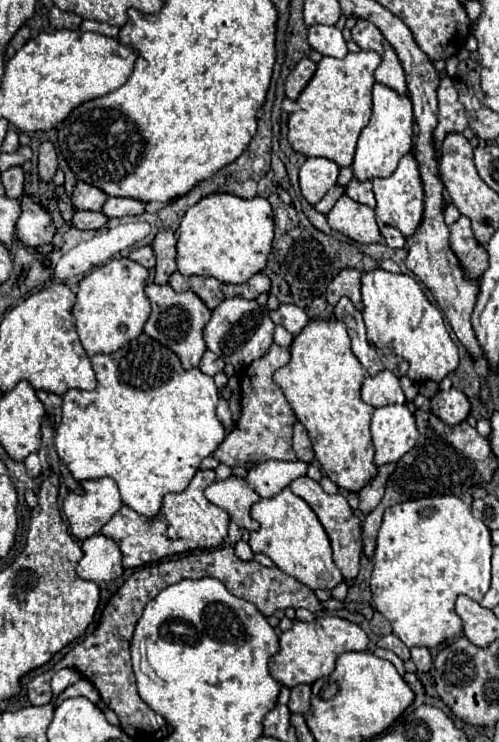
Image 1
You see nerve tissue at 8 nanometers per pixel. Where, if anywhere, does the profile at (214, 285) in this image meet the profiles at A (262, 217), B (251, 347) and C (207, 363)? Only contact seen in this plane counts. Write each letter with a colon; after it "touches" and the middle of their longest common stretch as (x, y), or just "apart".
A: touches (207, 276)
B: touches (224, 299)
C: apart

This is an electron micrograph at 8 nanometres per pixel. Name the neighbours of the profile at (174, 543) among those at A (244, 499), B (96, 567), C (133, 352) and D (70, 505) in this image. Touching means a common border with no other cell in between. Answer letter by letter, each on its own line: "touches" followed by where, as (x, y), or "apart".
A: touches (214, 503)
B: touches (116, 545)
C: touches (162, 500)
D: touches (110, 518)

